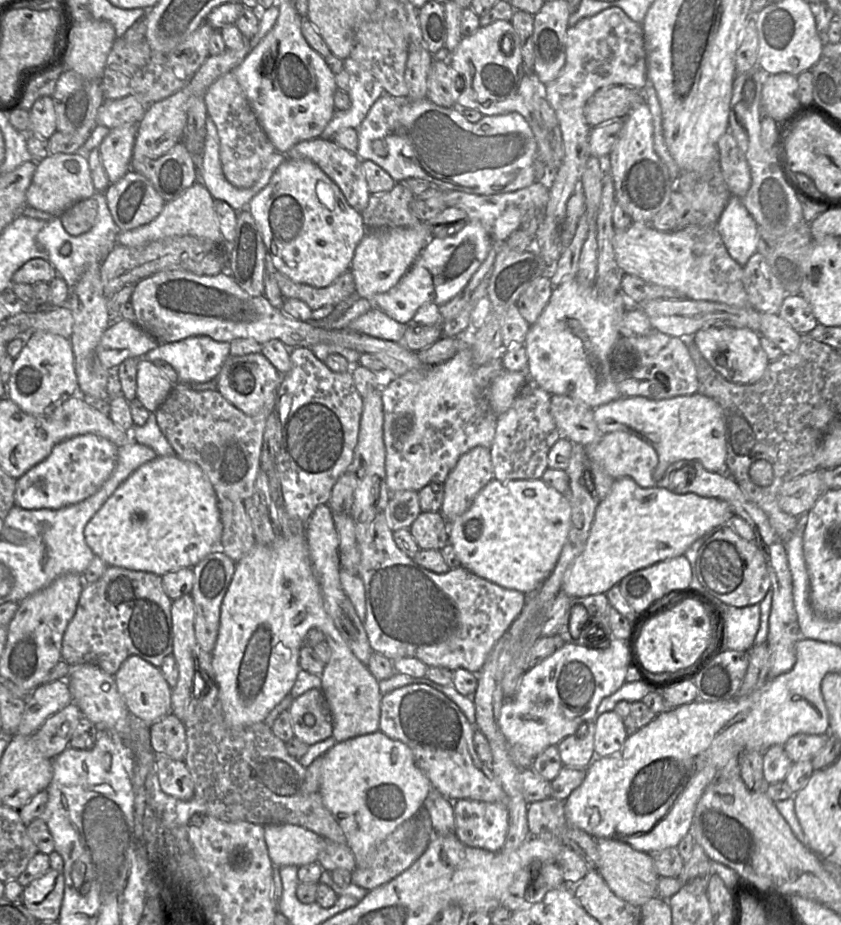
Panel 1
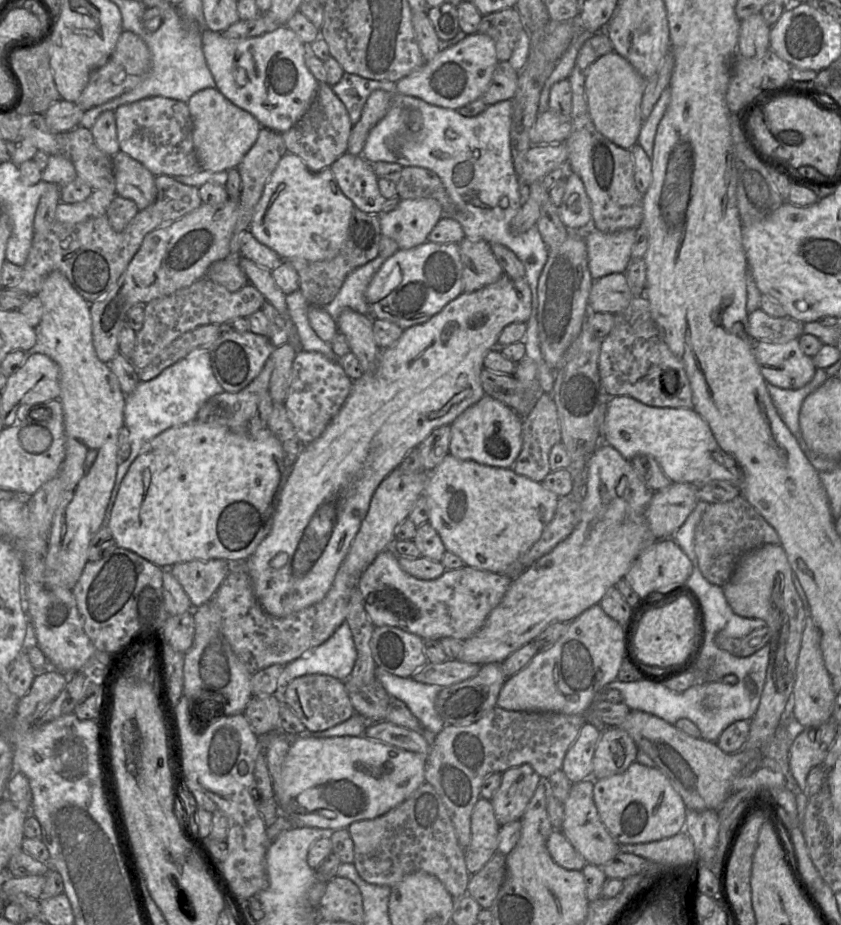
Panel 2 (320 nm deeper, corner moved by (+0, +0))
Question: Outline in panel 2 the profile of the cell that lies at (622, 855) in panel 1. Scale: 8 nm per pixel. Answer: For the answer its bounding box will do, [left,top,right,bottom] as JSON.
[561,778,620,866]

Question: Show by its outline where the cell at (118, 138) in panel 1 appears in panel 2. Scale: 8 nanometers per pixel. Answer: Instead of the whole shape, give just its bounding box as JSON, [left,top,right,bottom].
[114,96,202,176]

